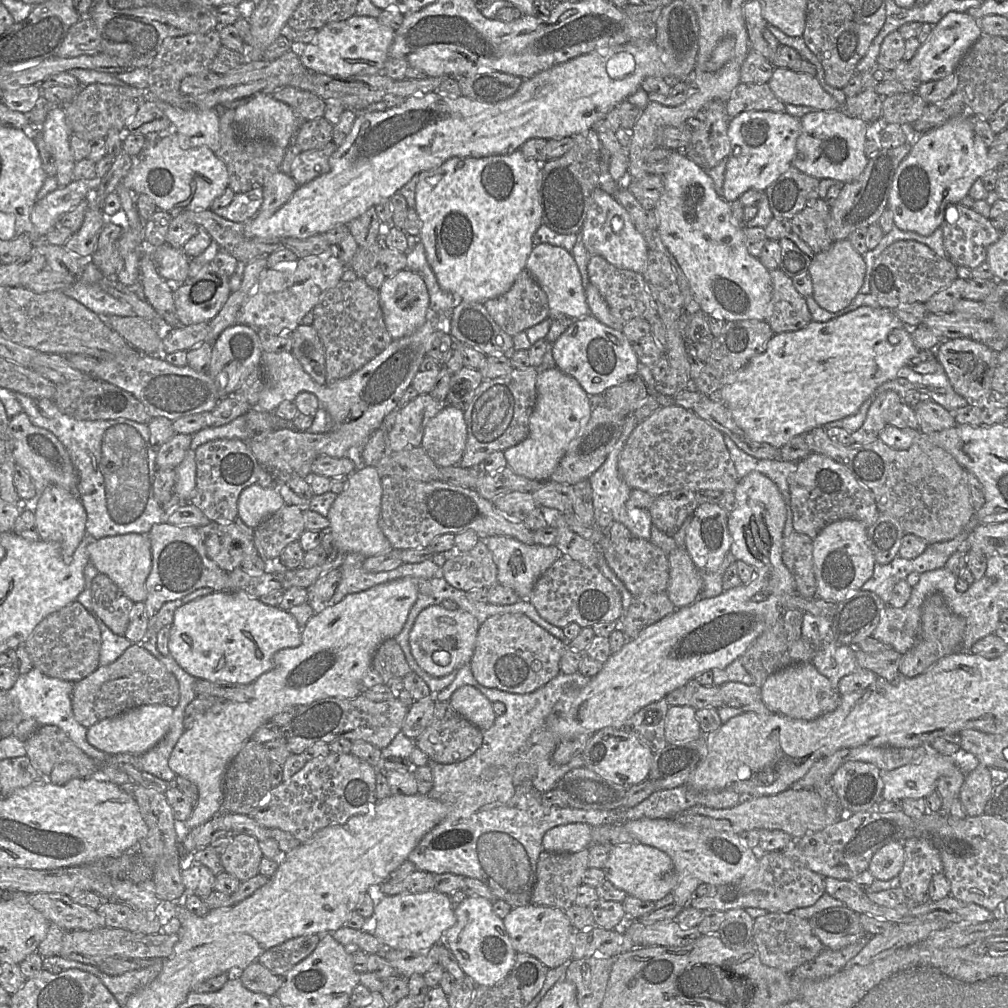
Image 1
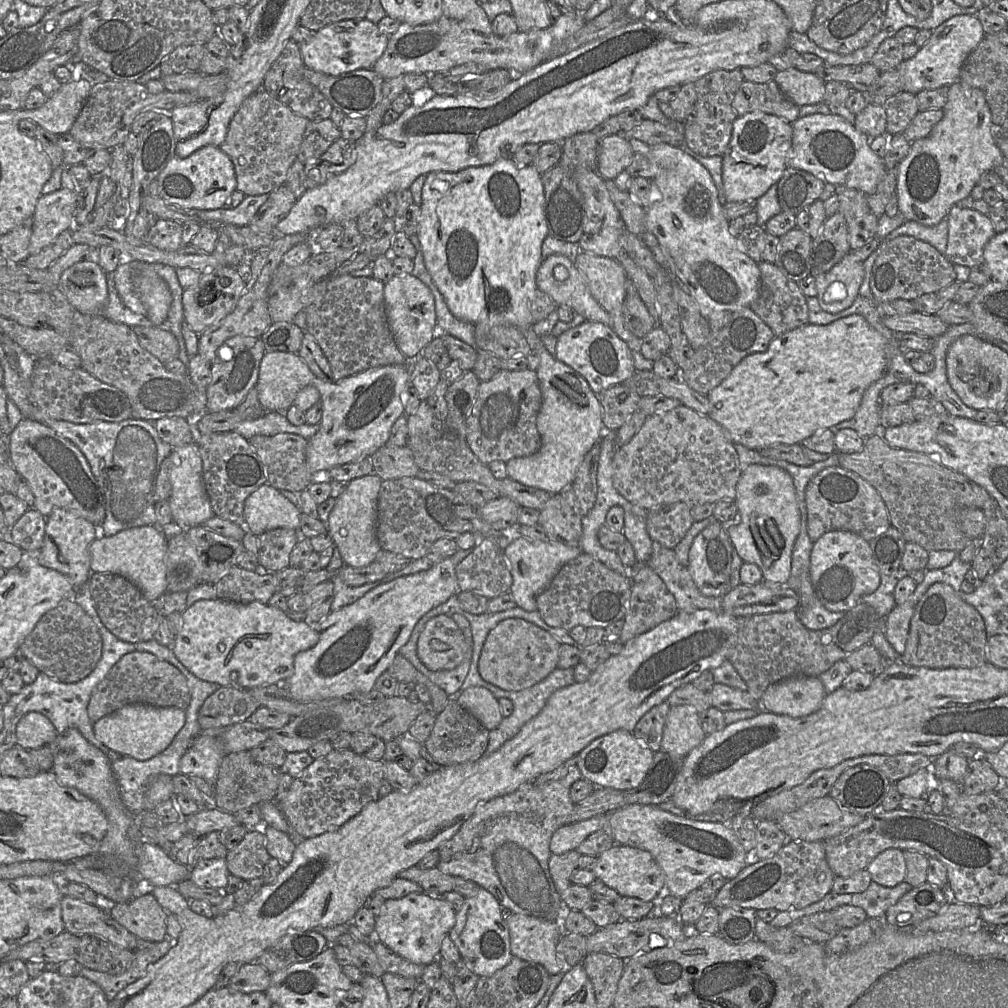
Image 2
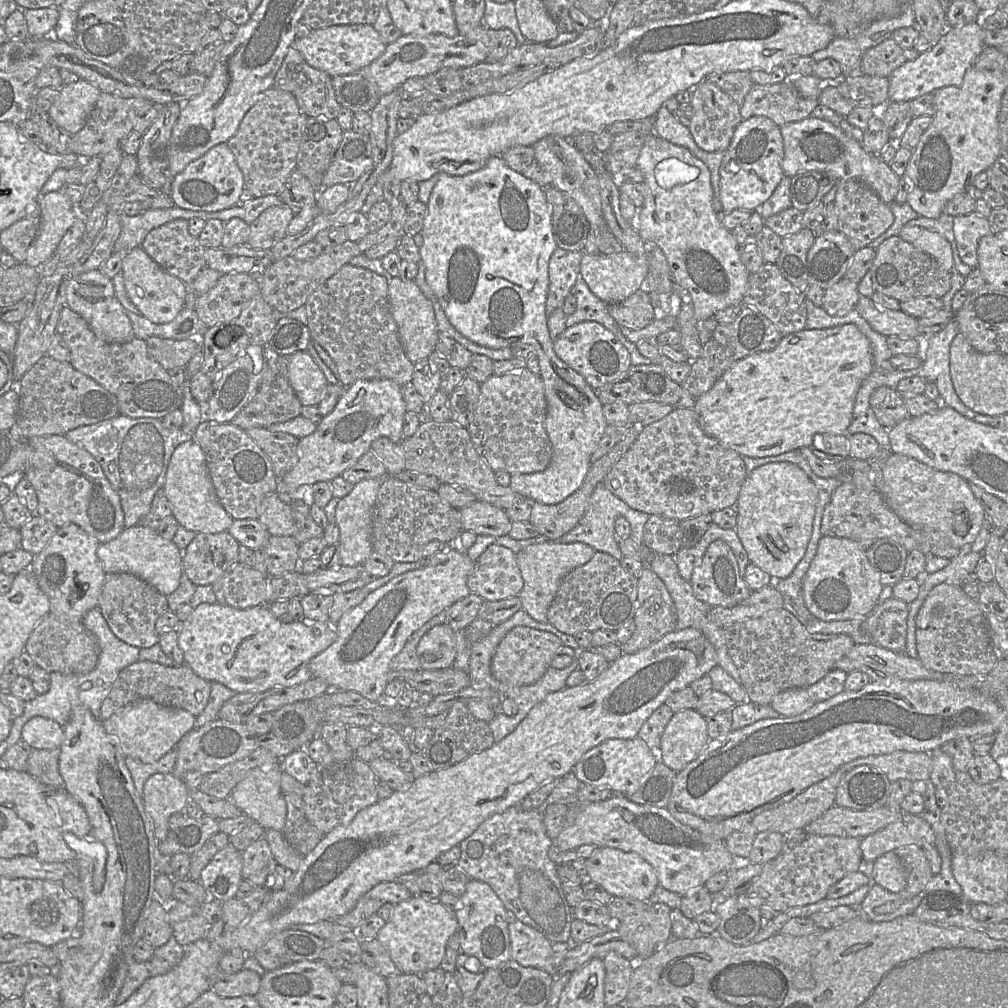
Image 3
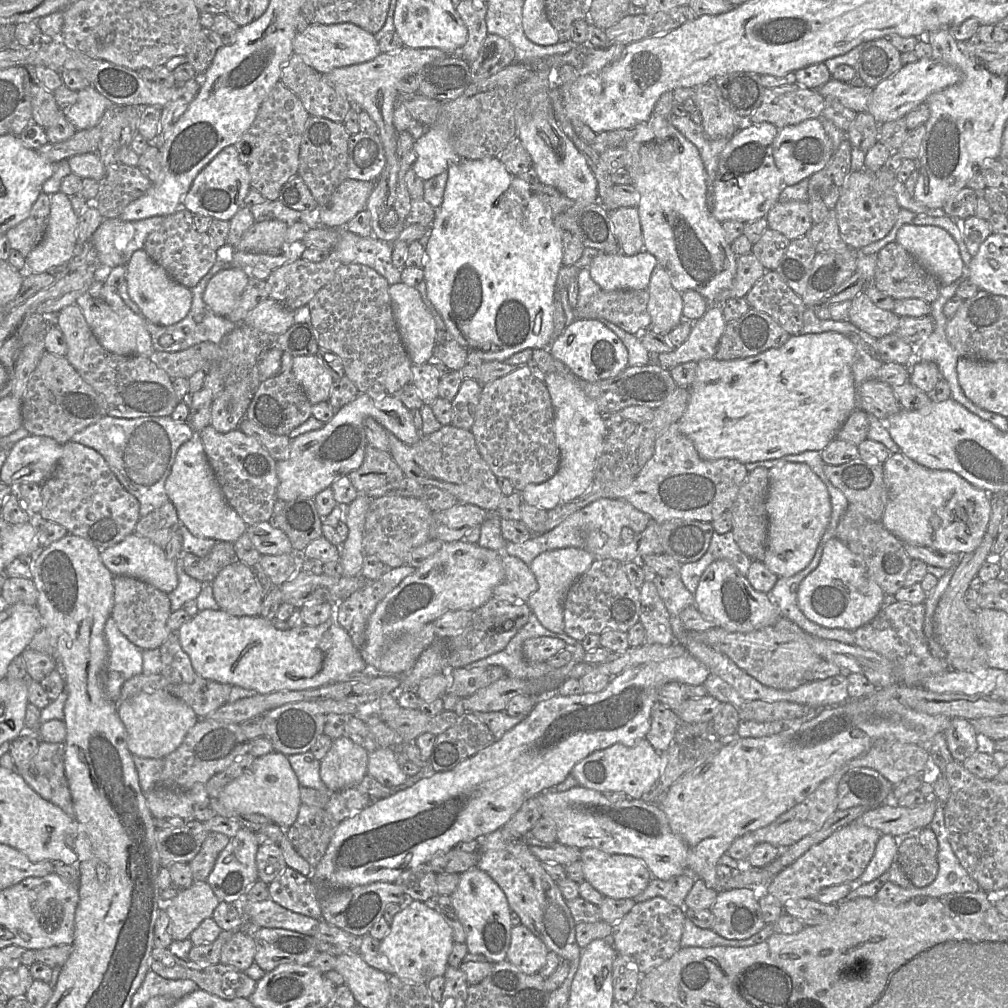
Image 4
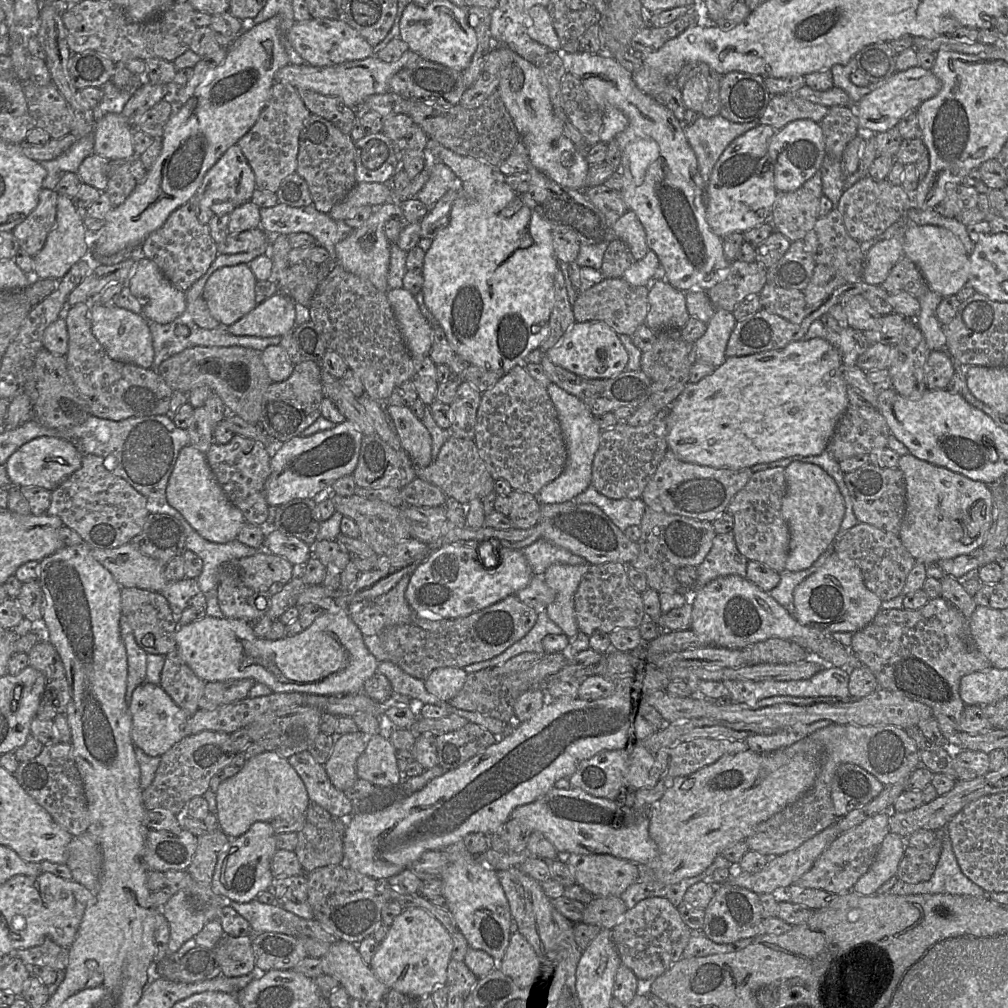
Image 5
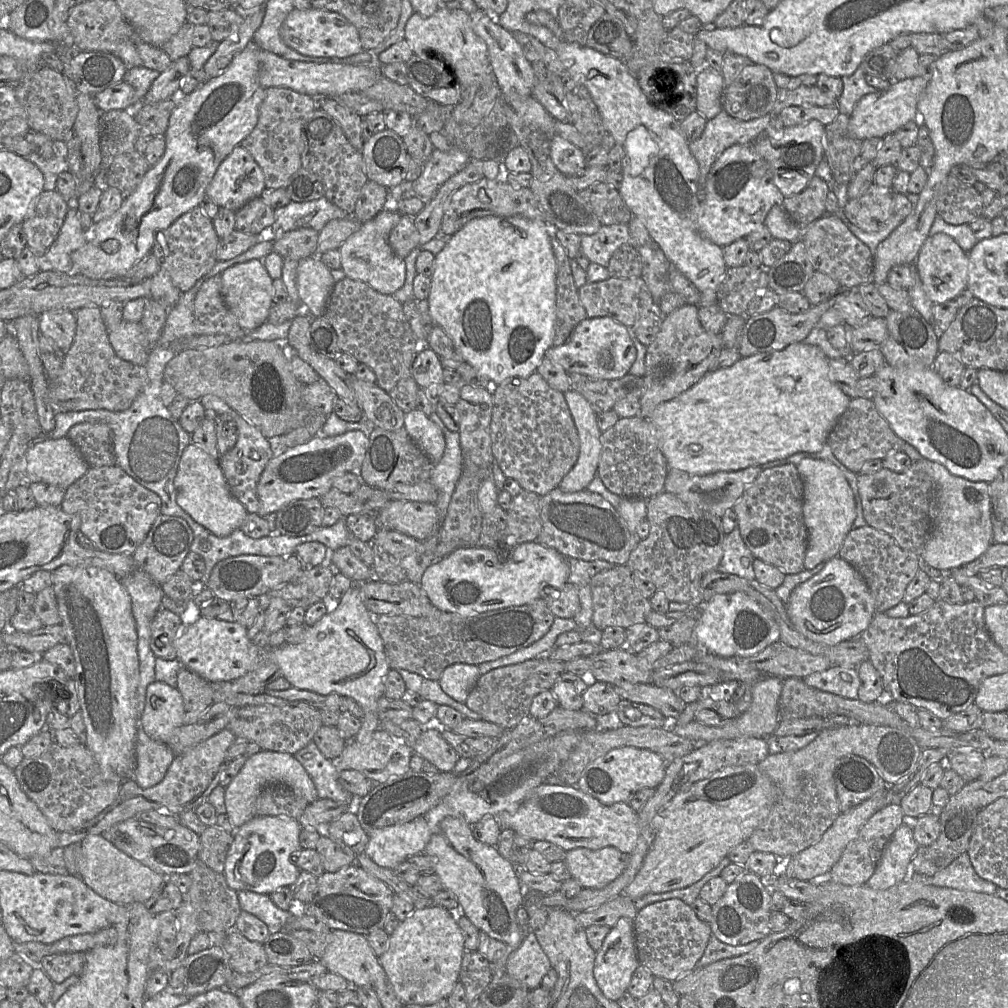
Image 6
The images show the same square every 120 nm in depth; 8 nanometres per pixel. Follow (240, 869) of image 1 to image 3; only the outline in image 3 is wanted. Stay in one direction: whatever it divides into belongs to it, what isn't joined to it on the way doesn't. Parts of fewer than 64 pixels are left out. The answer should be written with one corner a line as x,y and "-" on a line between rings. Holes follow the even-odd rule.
265,837
242,851
242,878
253,885
264,886
267,876
277,865

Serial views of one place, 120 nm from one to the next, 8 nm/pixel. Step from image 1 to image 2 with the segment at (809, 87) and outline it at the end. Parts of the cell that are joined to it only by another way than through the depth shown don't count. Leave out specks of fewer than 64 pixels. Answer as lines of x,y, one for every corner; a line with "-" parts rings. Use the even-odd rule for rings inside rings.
794,67
778,71
773,81
799,107
818,104
825,99
825,82
814,73
803,72

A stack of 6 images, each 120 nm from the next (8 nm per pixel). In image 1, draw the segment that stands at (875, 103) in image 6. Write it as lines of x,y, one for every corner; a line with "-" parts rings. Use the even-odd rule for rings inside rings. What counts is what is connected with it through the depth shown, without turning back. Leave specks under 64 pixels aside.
949,12
934,25
927,41
921,44
909,62
922,83
943,79
956,71
961,59
982,35
979,21
967,12

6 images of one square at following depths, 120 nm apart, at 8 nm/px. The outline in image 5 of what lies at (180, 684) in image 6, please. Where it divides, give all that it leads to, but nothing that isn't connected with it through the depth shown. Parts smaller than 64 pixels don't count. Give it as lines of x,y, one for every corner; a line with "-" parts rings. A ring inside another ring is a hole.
177,648
165,655
159,685
189,716
199,710
205,684
186,664

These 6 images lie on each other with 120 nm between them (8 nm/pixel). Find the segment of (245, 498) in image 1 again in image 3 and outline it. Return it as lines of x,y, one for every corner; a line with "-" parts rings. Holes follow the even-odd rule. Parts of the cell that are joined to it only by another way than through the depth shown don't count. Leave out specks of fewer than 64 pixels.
278,493
266,495
258,507
258,521
271,536
293,536
296,524
290,504
280,500

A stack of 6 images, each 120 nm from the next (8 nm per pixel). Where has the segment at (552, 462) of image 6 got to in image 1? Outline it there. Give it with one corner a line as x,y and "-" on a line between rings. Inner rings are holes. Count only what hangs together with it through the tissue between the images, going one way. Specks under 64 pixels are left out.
536,367
513,369
506,376
481,382
464,410
467,441
458,464
462,468
477,468
495,451
504,451
523,441
529,433
529,417
536,403

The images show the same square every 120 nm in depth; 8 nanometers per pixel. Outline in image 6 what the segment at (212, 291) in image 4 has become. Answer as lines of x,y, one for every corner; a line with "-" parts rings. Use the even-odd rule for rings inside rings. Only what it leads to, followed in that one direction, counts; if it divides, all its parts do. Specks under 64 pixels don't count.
252,259
235,264
221,273
221,293
228,309
237,318
238,324
250,332
264,324
273,302
273,279
263,261

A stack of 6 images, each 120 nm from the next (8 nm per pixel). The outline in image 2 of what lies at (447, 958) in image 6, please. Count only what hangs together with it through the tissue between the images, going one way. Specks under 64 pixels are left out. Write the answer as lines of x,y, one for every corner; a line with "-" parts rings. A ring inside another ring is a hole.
423,891
387,899
376,917
374,937
397,955
413,963
428,965
439,958
443,939
456,924
456,912
444,899

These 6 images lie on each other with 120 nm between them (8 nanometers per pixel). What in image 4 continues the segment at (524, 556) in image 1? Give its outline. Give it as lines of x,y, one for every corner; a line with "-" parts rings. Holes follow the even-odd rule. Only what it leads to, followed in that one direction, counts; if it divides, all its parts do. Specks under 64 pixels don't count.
567,547
545,551
539,554
529,565
538,583
538,589
527,601
532,613
539,622
552,632
563,633
563,604
566,593
573,582
585,573
596,558
583,548

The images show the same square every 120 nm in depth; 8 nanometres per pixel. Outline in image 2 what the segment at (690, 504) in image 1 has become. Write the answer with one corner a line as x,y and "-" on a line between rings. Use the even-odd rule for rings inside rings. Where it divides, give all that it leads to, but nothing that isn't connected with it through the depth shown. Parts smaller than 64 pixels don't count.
684,502
661,504
647,510
646,529
651,539
674,549
694,523
691,510

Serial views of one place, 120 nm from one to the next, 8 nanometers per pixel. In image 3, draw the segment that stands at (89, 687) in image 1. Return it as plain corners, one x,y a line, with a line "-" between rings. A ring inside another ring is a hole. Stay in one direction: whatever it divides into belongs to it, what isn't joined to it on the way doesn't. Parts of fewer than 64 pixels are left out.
137,661
124,668
100,708
102,721
116,711
139,699
151,699
166,706
184,709
194,717
200,715
210,698
211,682
199,677
189,666
165,666
151,661

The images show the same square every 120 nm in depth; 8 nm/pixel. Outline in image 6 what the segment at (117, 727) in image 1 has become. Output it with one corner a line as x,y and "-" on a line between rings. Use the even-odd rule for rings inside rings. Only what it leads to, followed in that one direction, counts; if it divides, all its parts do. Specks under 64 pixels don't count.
154,681
148,685
145,707
139,717
139,726
150,738
167,744
174,731
184,725
183,717
183,697
176,687
159,681

